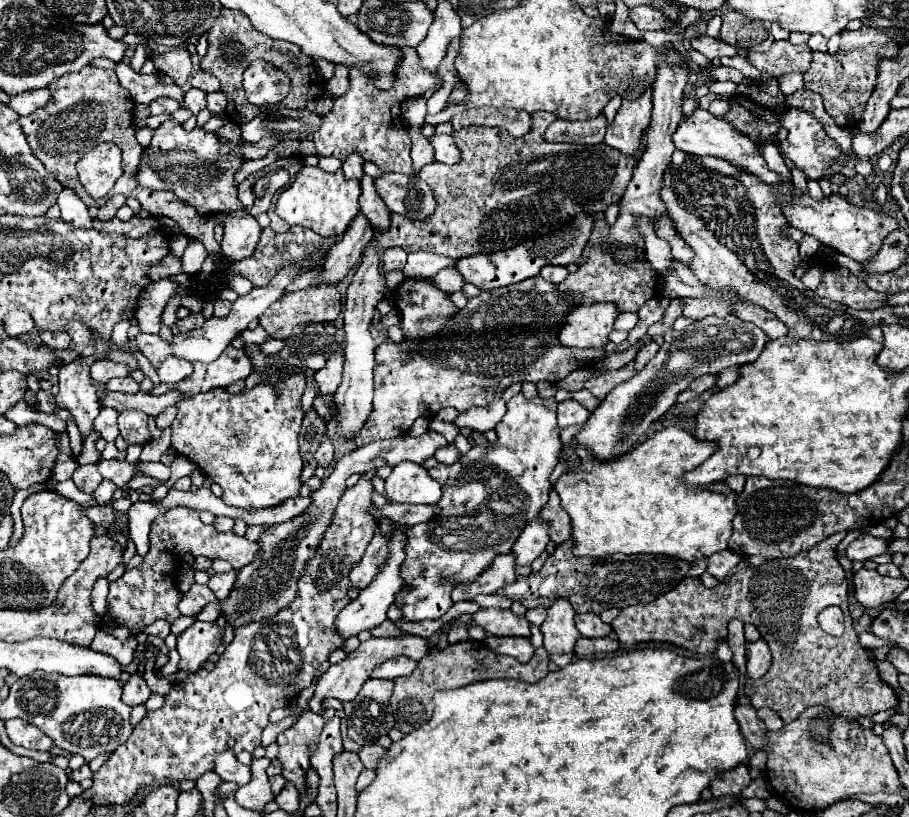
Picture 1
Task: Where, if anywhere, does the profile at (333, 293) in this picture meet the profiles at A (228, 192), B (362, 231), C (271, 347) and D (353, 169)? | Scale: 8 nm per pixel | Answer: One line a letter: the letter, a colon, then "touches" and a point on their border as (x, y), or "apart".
A: apart
B: touches (327, 282)
C: touches (278, 338)
D: apart

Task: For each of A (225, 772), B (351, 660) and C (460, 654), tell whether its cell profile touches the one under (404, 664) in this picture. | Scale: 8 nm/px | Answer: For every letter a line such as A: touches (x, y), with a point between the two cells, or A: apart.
A: apart
B: touches (394, 657)
C: touches (408, 673)

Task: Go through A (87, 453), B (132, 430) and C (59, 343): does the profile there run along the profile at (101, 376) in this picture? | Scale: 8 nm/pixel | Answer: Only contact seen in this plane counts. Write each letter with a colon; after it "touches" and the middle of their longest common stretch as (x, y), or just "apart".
A: apart
B: apart
C: apart

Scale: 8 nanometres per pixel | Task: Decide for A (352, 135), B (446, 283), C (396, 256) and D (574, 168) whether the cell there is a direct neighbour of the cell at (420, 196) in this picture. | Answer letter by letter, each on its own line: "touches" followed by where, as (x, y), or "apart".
A: touches (398, 172)
B: apart
C: apart
D: touches (434, 202)

